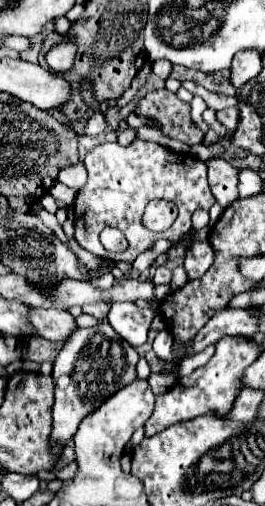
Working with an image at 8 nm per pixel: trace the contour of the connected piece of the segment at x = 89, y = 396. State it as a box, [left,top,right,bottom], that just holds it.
[53,320,139,452]

